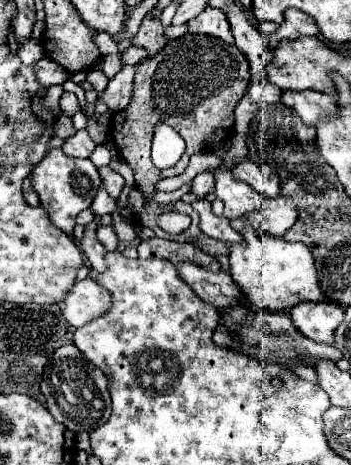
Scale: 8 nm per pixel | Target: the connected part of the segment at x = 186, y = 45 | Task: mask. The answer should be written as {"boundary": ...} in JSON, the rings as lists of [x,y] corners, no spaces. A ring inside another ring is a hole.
{"boundary":[[[187,33],[179,39],[169,41],[163,51],[159,51],[155,57],[147,59],[143,63],[143,67],[139,67],[139,71],[135,73],[131,103],[123,111],[113,115],[111,137],[113,137],[113,143],[119,151],[119,155],[135,171],[135,185],[137,185],[137,191],[141,191],[141,195],[143,195],[145,209],[139,215],[135,215],[135,221],[153,229],[153,233],[157,237],[163,239],[163,231],[157,227],[157,215],[163,209],[179,209],[181,213],[187,213],[193,219],[193,223],[185,233],[173,235],[171,239],[175,239],[179,243],[183,243],[183,241],[193,243],[211,257],[229,253],[227,243],[223,243],[219,239],[211,239],[199,231],[199,215],[195,215],[191,205],[187,205],[183,201],[163,205],[153,199],[153,193],[157,191],[155,185],[161,179],[181,175],[185,171],[191,155],[209,151],[215,147],[215,143],[231,137],[231,127],[235,123],[233,109],[245,95],[245,91],[249,87],[249,79],[251,79],[249,63],[235,45],[229,45],[217,37],[193,35],[193,33]],[[157,123],[171,125],[187,143],[187,149],[175,167],[157,169],[151,161],[151,139],[153,139],[153,129]]]}

